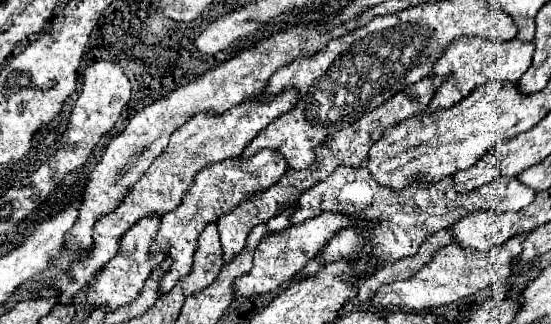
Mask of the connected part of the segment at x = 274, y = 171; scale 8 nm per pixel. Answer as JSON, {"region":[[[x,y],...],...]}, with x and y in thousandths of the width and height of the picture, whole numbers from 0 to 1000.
{"region":[[[472,463],[461,481],[454,481],[450,494],[414,488],[414,494],[381,506],[381,512],[367,519],[367,531],[359,531],[348,574],[338,586],[330,630],[294,673],[290,710],[287,710],[279,759],[276,759],[279,778],[290,778],[305,759],[309,765],[305,790],[316,802],[309,821],[309,846],[301,846],[301,864],[294,870],[294,907],[309,901],[309,889],[316,889],[316,877],[327,858],[345,846],[348,809],[352,809],[352,778],[359,765],[359,728],[367,722],[374,691],[392,685],[399,667],[417,654],[417,642],[432,636],[439,623],[439,611],[454,605],[454,593],[468,593],[472,568],[501,568],[508,556],[508,543],[519,531],[519,519],[523,519],[519,494],[512,488],[508,469]]]}

